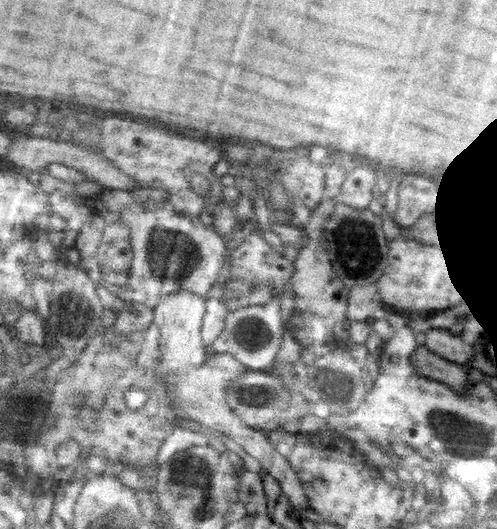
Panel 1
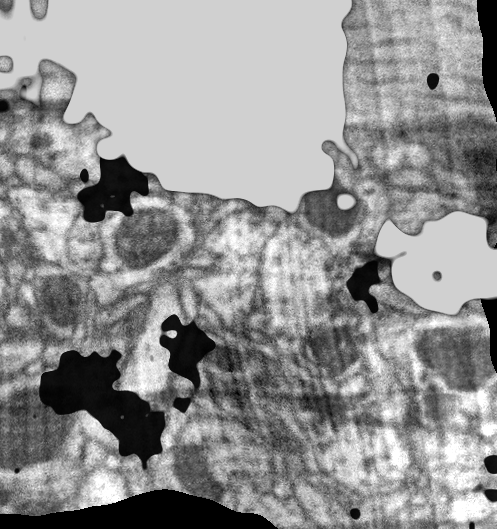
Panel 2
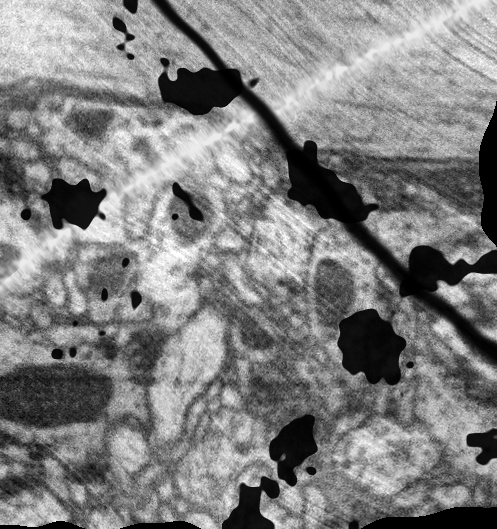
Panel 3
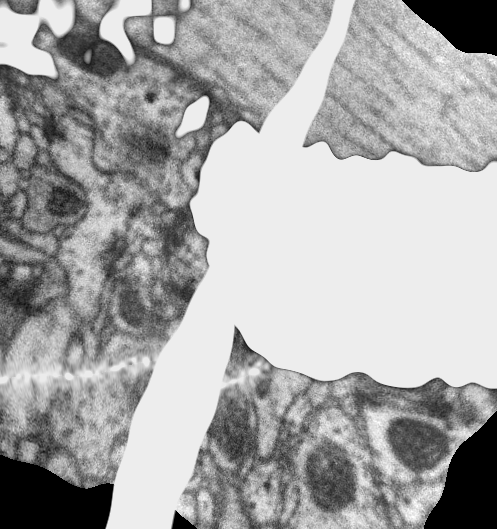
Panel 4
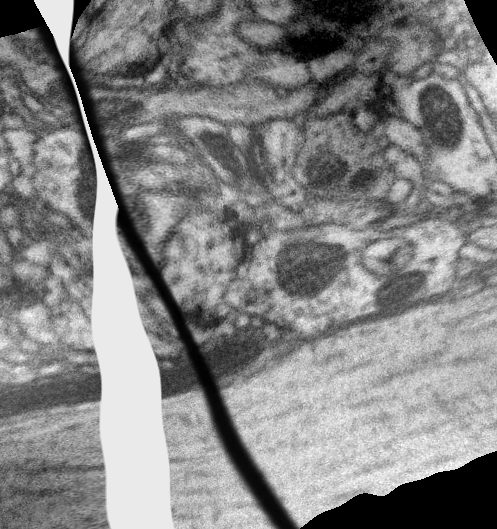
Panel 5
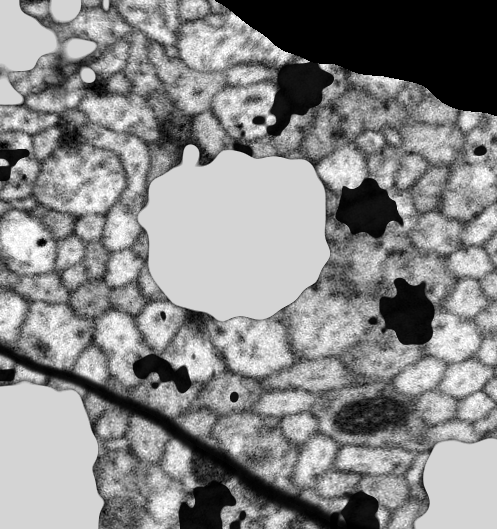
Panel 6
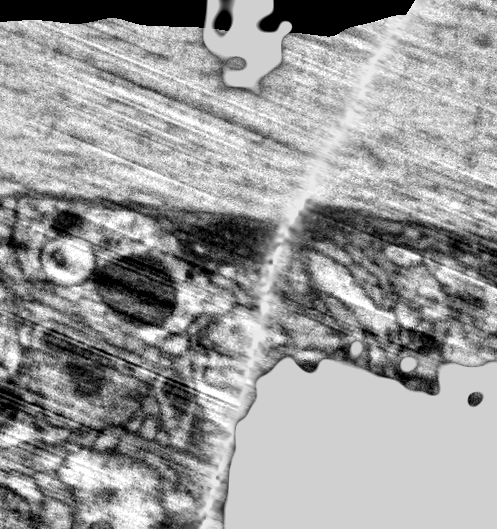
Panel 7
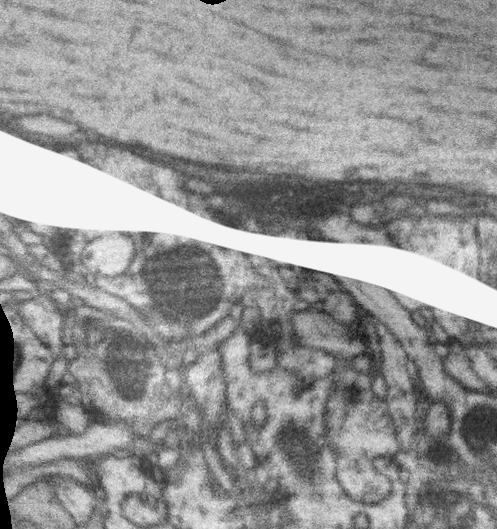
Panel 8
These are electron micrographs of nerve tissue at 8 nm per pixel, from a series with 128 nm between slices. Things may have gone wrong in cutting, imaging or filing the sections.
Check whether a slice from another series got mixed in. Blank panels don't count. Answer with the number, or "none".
6

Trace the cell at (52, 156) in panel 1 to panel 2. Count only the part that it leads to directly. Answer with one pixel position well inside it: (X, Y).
(36, 174)

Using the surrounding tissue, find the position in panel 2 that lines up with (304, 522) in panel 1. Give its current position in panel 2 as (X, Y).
(325, 485)

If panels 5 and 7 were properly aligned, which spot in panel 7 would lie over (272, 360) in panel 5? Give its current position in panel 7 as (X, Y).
(207, 215)

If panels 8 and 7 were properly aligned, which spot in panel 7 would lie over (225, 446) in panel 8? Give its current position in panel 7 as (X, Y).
(190, 434)

